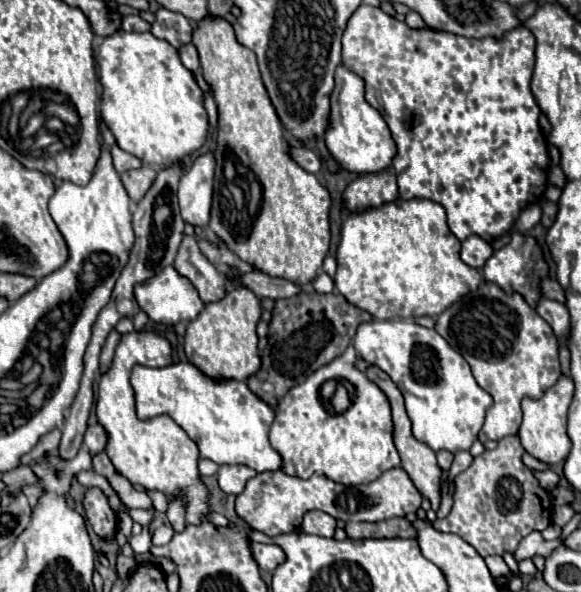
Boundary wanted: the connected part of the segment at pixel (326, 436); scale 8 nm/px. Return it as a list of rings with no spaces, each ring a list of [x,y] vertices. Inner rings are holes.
[[[349,346],[343,356],[331,364],[313,372],[305,382],[291,388],[275,408],[275,420],[269,432],[273,450],[279,452],[283,466],[281,470],[289,476],[309,478],[317,472],[333,482],[345,486],[359,486],[373,482],[379,474],[401,464],[397,448],[393,444],[393,420],[387,396],[353,364],[357,352]],[[331,378],[345,378],[355,386],[355,398],[351,406],[337,414],[323,406],[319,388]]]

